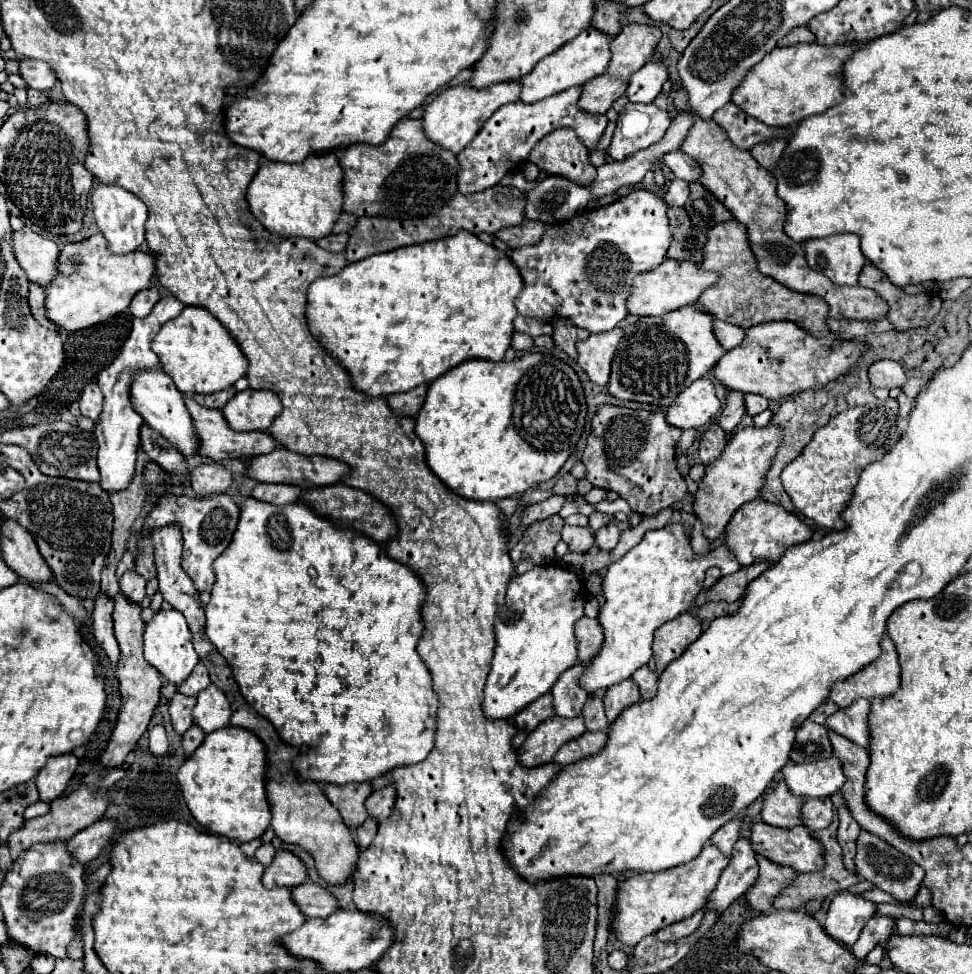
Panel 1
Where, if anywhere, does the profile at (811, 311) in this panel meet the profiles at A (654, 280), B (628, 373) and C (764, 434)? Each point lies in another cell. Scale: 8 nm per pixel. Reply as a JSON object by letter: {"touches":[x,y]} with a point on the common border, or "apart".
{"A":{"touches":[712,284]},"B":{"touches":[704,310]},"C":"apart"}

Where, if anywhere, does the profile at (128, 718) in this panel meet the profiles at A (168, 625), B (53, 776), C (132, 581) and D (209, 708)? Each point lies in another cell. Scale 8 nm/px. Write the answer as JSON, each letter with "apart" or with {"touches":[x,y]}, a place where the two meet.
{"A":{"touches":[144,655]},"B":"apart","C":{"touches":[129,599]},"D":"apart"}

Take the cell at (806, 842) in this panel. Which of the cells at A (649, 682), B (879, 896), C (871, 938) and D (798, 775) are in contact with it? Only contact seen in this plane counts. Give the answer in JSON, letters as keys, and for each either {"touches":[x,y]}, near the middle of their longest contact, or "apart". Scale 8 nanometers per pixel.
{"A":"apart","B":"apart","C":"apart","D":"apart"}

